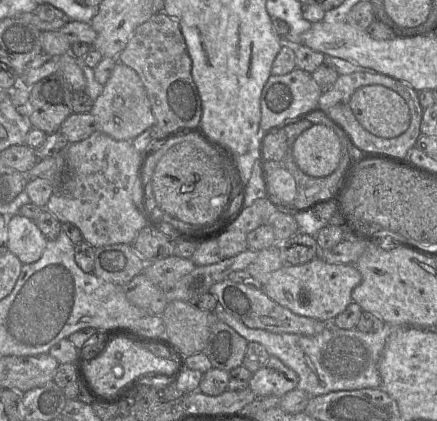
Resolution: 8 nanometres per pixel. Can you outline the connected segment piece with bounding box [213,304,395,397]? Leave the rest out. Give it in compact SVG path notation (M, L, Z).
M217 304L213 311L217 320L224 322L247 342L257 342L265 347L270 356L280 359L299 377L297 388L304 390L311 397L334 391L357 390L381 387L379 362L386 342L395 330L385 326L373 333L364 333L358 329L340 329L332 323L319 334L306 336L294 333L273 333L263 329L251 329Z

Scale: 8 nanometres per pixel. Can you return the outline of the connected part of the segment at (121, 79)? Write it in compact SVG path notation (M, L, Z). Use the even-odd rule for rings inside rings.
M119 61L104 84L102 93L94 100L90 113L96 118L98 130L115 140L132 141L155 124L150 101L140 77L132 68Z

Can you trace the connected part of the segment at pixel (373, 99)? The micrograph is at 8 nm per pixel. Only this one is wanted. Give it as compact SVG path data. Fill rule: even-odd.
M383 85L358 88L349 106L363 128L377 137L396 138L409 128L411 115L406 101Z

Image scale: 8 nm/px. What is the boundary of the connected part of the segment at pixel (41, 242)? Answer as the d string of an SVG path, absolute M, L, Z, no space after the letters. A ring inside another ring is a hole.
M18 213L7 218L5 246L22 264L39 260L47 241L33 220Z

